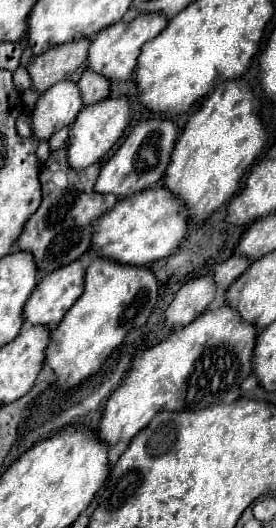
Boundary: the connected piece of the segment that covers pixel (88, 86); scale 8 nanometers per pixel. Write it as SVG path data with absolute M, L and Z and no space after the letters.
M87 69L81 75L79 87L83 91L83 103L85 105L93 105L95 101L105 99L109 95L109 79L107 77L99 77L99 73L93 73L91 69Z

